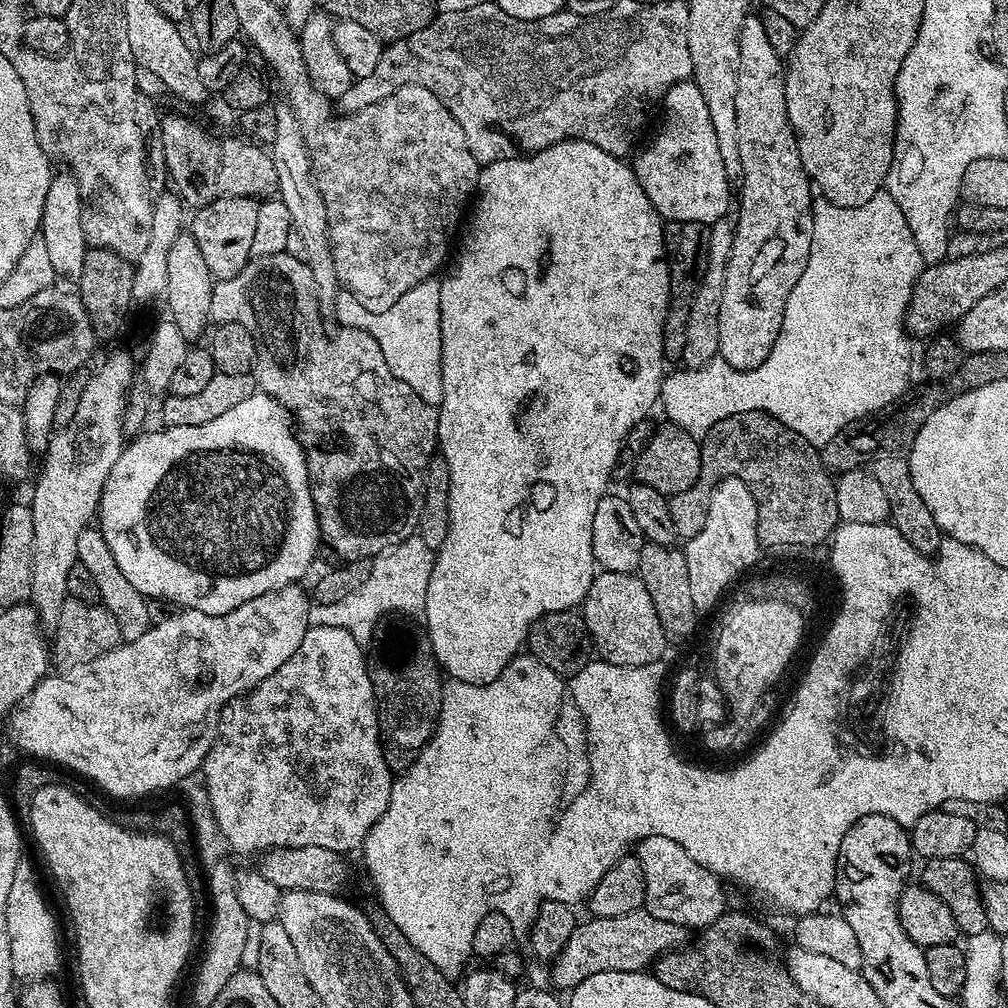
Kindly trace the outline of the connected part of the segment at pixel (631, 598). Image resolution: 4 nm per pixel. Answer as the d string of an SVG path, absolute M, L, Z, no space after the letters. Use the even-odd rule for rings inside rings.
M597 571L590 590L584 596L582 615L586 622L588 637L592 639L595 655L608 664L623 668L655 664L661 659L664 647L669 647L670 641L664 636L662 622L658 622L654 602L650 602L650 593L646 591L646 586L641 582L639 575L630 572Z

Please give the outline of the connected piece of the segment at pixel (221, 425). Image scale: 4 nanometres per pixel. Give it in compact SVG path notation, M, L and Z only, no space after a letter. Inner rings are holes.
M254 394L246 398L246 402L226 410L226 414L219 418L202 422L202 426L164 426L161 429L161 432L148 432L137 440L129 439L125 443L118 462L114 462L114 470L110 470L101 492L98 529L114 554L123 577L145 598L166 598L185 609L193 608L202 614L226 614L250 602L250 598L276 592L288 584L300 584L316 556L316 547L321 547L322 537L314 498L310 494L304 448L296 436L294 420L288 409L283 408L273 396Z

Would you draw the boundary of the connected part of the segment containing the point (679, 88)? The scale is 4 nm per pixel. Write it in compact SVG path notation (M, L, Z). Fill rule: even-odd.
M690 78L678 81L664 95L664 121L652 140L652 145L645 152L637 151L634 159L634 171L646 198L654 206L661 221L698 222L710 226L718 218L729 215L728 187L730 181L726 166L722 166L722 153L718 150L718 134L714 134L714 125L710 122L710 110L702 98L702 90Z

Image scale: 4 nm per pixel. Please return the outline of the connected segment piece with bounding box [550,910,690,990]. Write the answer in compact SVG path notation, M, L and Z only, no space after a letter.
M643 910L617 916L592 916L585 924L584 921L577 923L574 934L570 934L570 942L566 942L555 960L551 961L551 987L571 990L578 986L578 982L586 982L590 974L643 972L658 957L676 951L689 936L689 929L681 924L662 922L662 918L654 918Z

